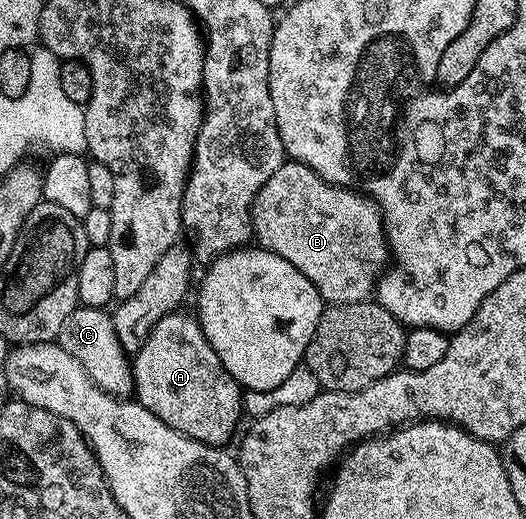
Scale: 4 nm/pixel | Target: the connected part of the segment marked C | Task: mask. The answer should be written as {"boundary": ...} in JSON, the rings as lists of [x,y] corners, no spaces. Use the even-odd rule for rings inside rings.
{"boundary":[[[89,305],[76,308],[62,327],[58,344],[62,346],[90,375],[90,379],[102,391],[115,397],[131,398],[134,393],[132,383],[132,361],[125,353],[122,343],[118,343],[118,331],[114,331],[112,313],[107,308],[95,309]]]}

